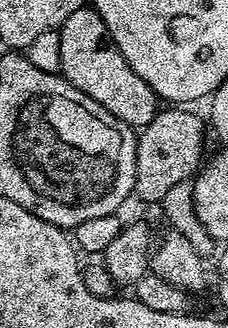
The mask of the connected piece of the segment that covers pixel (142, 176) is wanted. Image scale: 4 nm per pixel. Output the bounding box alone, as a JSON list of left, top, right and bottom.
[134,105,206,205]

